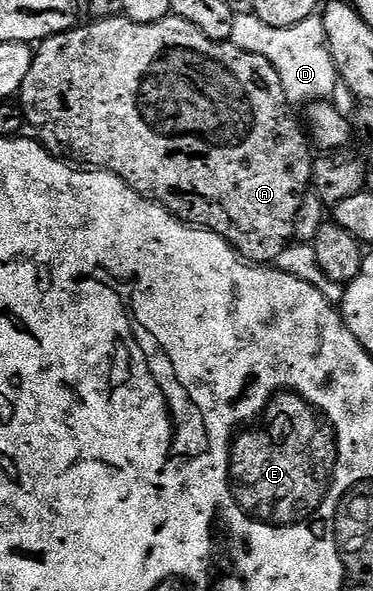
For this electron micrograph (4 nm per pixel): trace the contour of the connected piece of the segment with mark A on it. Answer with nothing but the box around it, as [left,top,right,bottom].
[19,16,315,264]

